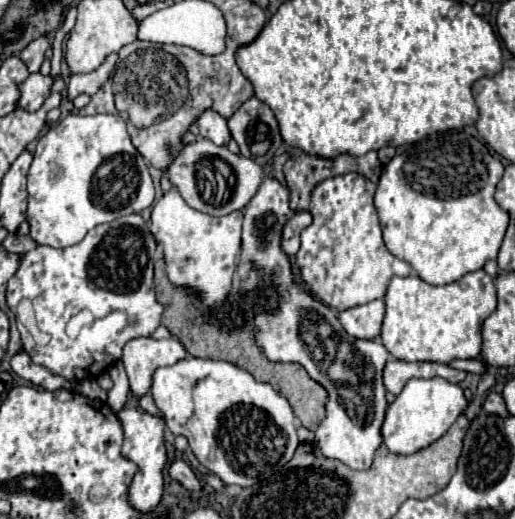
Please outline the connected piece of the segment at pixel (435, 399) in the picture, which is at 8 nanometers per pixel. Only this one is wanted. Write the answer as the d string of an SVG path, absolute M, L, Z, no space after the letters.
M434 377L434 379L410 379L402 393L388 405L388 411L384 415L382 423L382 443L388 447L390 453L396 455L412 455L428 445L432 445L436 439L440 439L450 425L456 421L456 417L466 409L468 401L464 399L462 387L448 383L446 379Z

